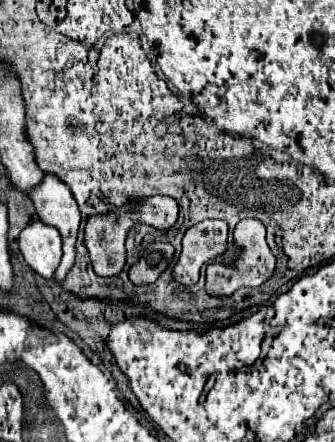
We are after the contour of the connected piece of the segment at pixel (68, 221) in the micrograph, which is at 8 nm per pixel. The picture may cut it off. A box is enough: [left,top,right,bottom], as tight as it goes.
[30,172,80,282]

